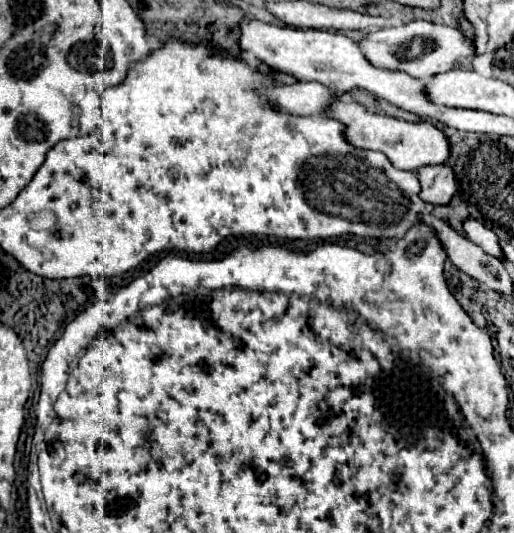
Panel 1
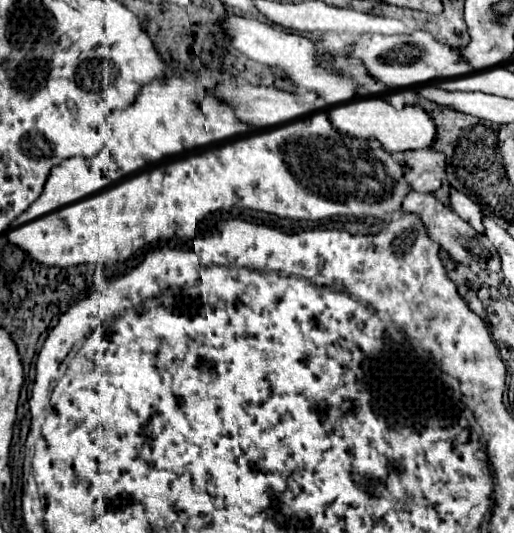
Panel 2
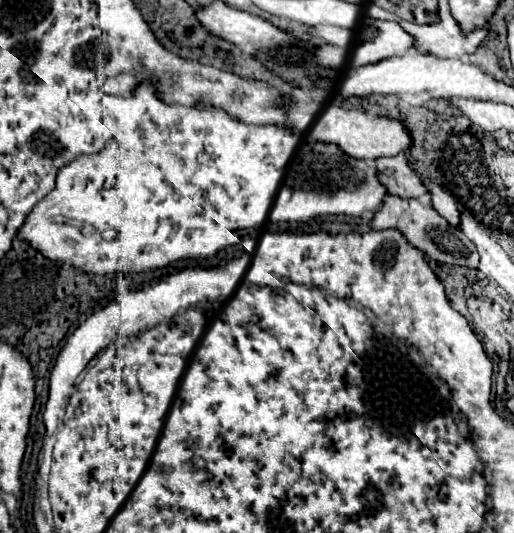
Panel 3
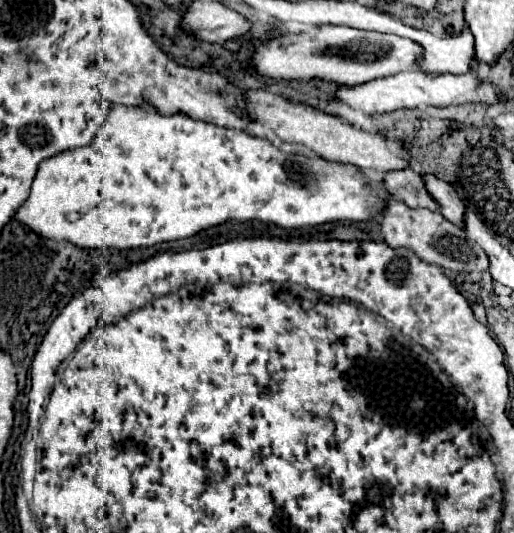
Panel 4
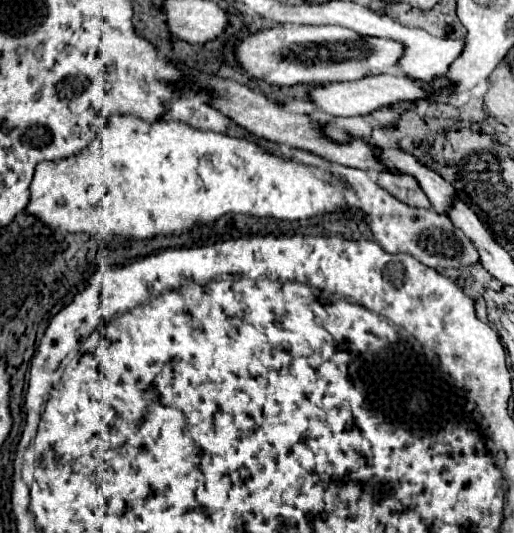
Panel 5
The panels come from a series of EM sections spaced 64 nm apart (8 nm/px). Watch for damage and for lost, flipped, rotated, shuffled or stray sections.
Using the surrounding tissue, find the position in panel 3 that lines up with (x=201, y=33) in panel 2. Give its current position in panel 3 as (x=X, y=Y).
(x=199, y=28)

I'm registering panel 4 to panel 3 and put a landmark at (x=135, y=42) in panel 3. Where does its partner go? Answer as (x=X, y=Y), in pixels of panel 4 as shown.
(x=137, y=46)

